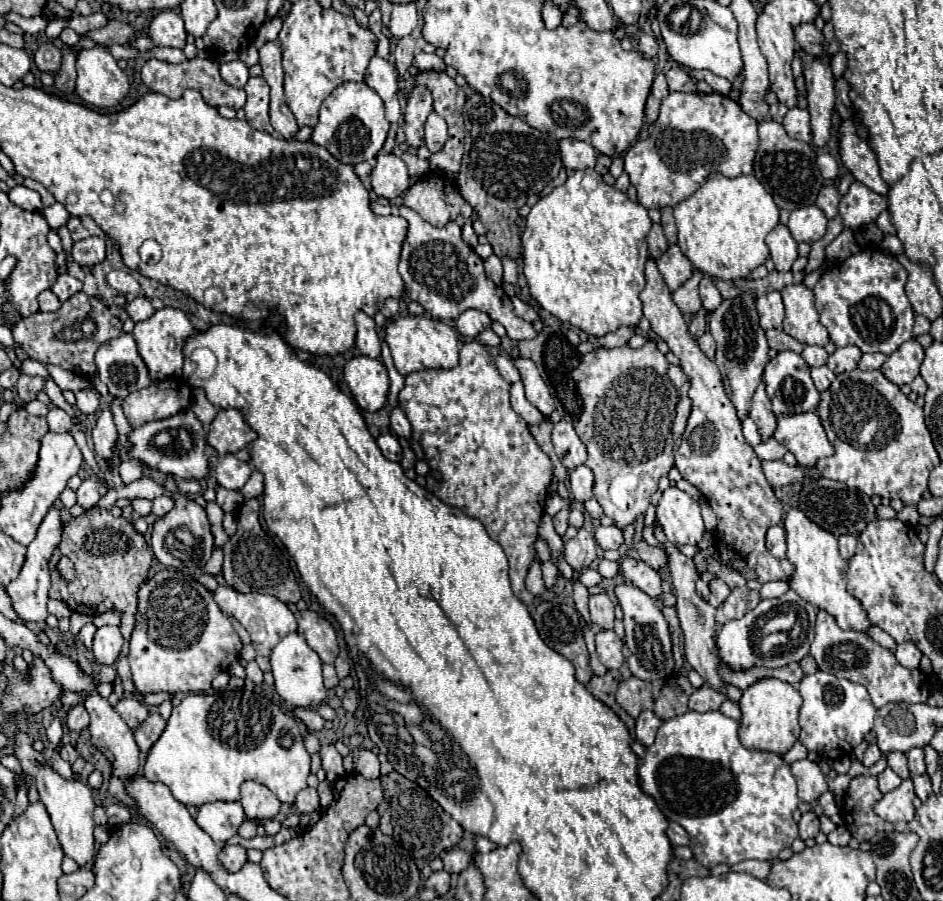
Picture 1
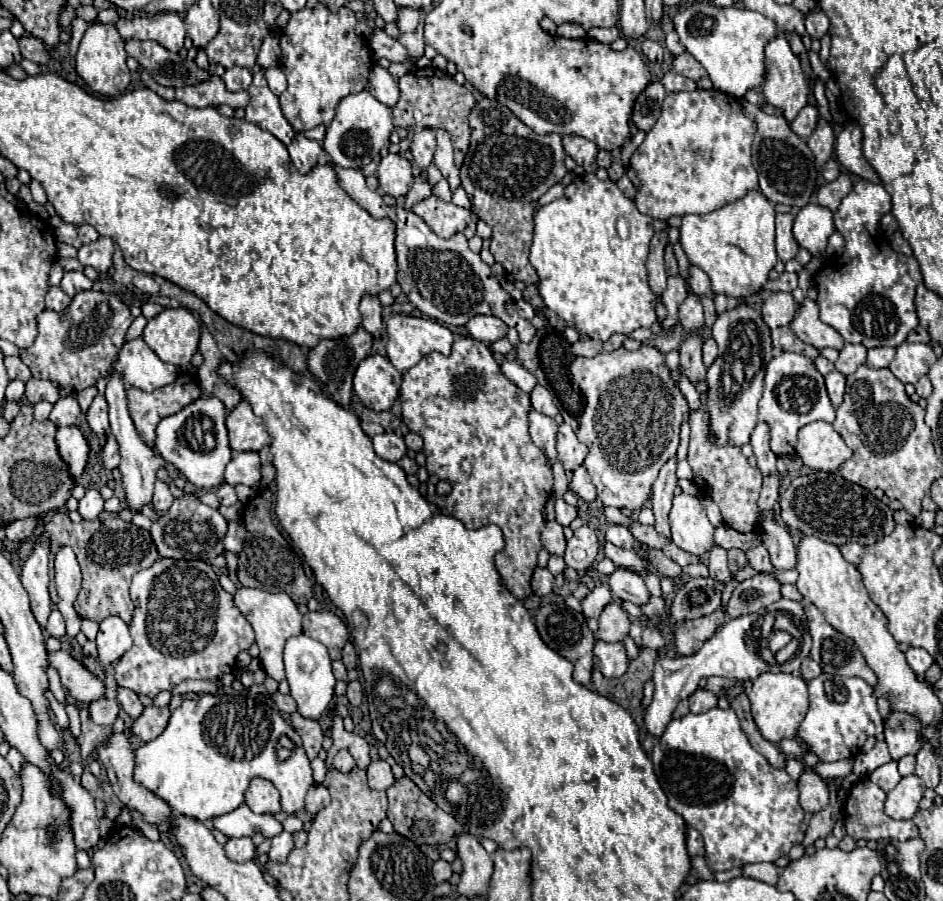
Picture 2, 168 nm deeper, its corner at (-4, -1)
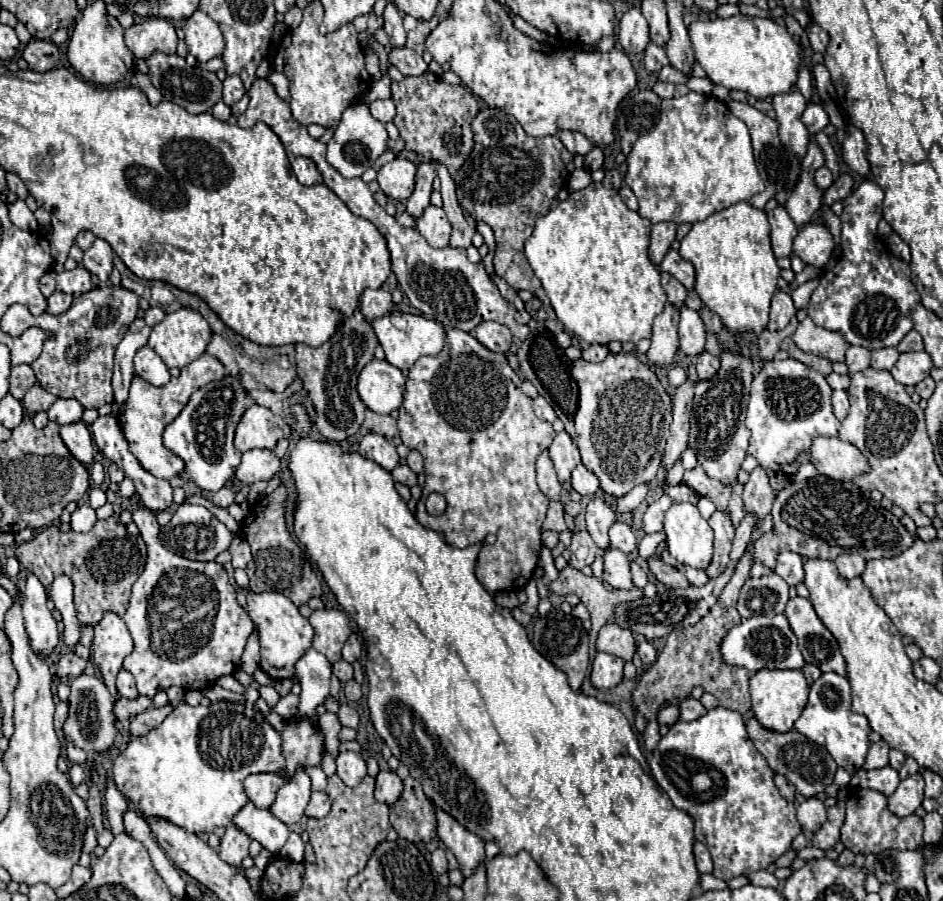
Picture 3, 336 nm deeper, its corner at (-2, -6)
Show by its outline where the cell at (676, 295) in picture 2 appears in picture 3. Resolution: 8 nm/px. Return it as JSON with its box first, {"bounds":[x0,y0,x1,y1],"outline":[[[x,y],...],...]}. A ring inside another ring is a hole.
{"bounds":[647,303,679,367],"outline":[[[667,303],[653,323],[651,347],[647,351],[647,357],[651,363],[659,367],[667,367],[673,363],[673,355],[679,349],[677,327],[679,327],[679,307]]]}

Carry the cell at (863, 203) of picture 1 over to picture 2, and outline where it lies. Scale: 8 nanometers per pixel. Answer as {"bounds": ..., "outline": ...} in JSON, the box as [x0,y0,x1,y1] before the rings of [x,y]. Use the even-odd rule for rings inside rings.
{"bounds":[816,180,923,348],"outline":[[[867,180],[857,182],[835,212],[835,228],[847,240],[845,250],[839,264],[835,268],[823,268],[816,280],[821,320],[833,326],[845,342],[865,344],[865,348],[899,346],[907,334],[919,326],[913,298],[923,278],[917,260],[893,252],[881,234],[877,240],[877,235],[873,236],[867,229],[879,228],[881,216],[888,212],[891,212],[891,196],[881,184]]]}

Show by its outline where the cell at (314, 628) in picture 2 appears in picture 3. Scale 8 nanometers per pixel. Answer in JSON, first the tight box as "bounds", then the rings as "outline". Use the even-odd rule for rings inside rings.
{"bounds":[309,609,351,663],"outline":[[[317,609],[311,613],[309,623],[315,629],[313,649],[323,653],[331,663],[339,661],[341,649],[351,635],[347,613],[337,609]]]}

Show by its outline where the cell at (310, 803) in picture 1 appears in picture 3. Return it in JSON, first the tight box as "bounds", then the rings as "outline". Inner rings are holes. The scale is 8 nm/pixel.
{"bounds":[305,791,331,819],"outline":[[[313,791],[313,793],[311,793],[311,801],[309,801],[307,809],[305,809],[305,815],[307,815],[307,817],[317,817],[317,819],[321,819],[321,817],[325,817],[325,815],[329,813],[329,809],[331,809],[331,801],[329,801],[327,793],[323,793],[323,791]]]}

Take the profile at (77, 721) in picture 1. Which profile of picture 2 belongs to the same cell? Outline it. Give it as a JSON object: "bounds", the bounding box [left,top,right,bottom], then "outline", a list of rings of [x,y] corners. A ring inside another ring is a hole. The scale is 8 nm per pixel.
{"bounds":[89,698,119,726],"outline":[[[109,698],[95,700],[89,704],[89,714],[95,724],[109,724],[111,726],[119,714],[119,702],[109,700]]]}

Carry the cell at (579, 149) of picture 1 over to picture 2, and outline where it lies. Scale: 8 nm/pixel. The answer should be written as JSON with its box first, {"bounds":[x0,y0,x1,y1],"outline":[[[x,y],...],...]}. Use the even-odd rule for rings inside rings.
{"bounds":[562,134,598,172],"outline":[[[567,134],[567,136],[563,136],[562,143],[565,153],[575,158],[575,162],[585,168],[585,172],[595,172],[597,170],[598,147],[594,142],[583,138],[583,136]]]}

